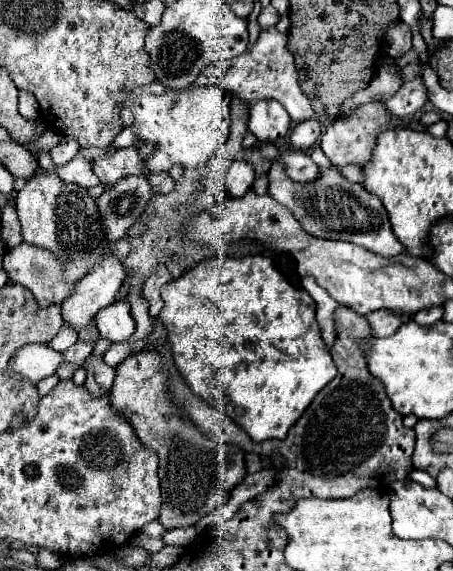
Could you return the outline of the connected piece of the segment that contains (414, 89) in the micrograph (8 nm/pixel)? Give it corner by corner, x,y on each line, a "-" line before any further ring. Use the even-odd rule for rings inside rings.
414,78
410,82
404,82
402,88
386,102
386,108
404,118
404,116
410,116
410,114
416,114
428,100
428,90
424,86
424,80
422,78

